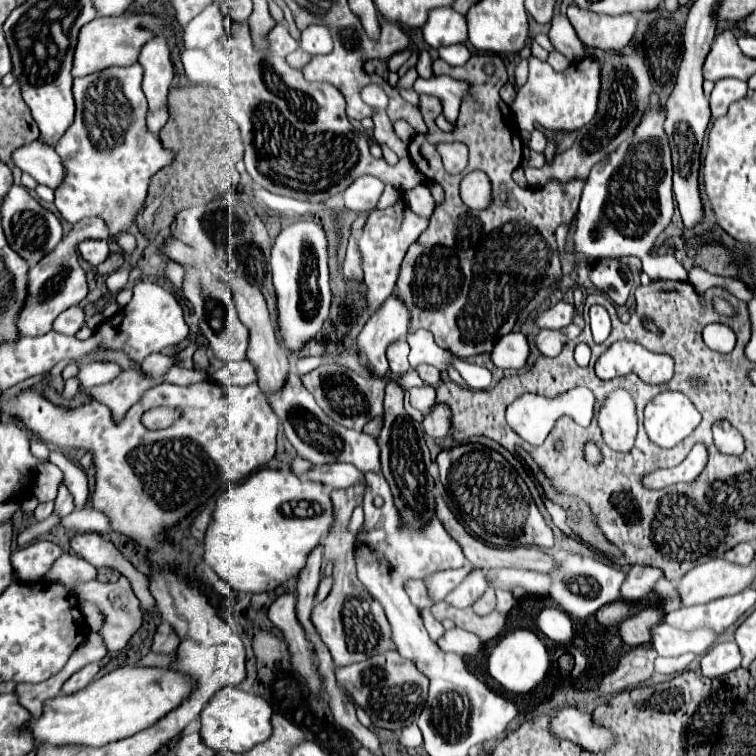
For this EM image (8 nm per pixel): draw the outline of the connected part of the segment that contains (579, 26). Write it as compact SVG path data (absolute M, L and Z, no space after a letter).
M575 5L567 9L567 17L577 37L587 47L601 51L619 51L627 47L637 29L637 17L633 15L597 15Z

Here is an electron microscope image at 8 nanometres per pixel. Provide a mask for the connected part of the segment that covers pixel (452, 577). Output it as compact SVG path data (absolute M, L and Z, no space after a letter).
M467 563L461 569L447 569L447 571L439 571L437 575L431 575L429 579L425 579L427 587L429 587L429 595L435 601L445 599L447 593L451 593L475 567L471 563Z

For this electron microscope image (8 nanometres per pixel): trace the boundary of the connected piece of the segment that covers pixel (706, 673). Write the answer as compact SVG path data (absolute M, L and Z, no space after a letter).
M717 643L701 659L703 677L721 677L735 671L741 663L741 653L735 643Z

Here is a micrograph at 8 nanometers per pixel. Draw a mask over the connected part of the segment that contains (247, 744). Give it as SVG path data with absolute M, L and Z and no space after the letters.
M227 685L221 691L217 691L211 703L205 705L205 709L201 711L201 739L205 739L205 745L219 753L233 751L237 755L243 755L257 743L269 739L269 735L273 733L271 719L273 707L263 697Z

